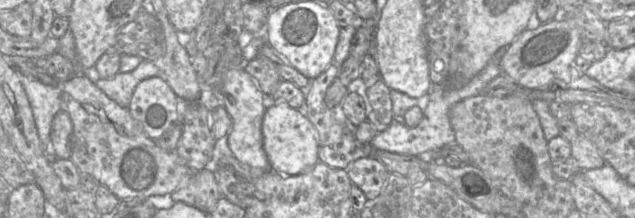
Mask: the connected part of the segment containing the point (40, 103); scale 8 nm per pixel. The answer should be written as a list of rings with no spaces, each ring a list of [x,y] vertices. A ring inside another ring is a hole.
[[[21,73],[19,78],[29,99],[41,143],[47,155],[53,158],[51,127],[55,115],[63,109],[61,91]]]

